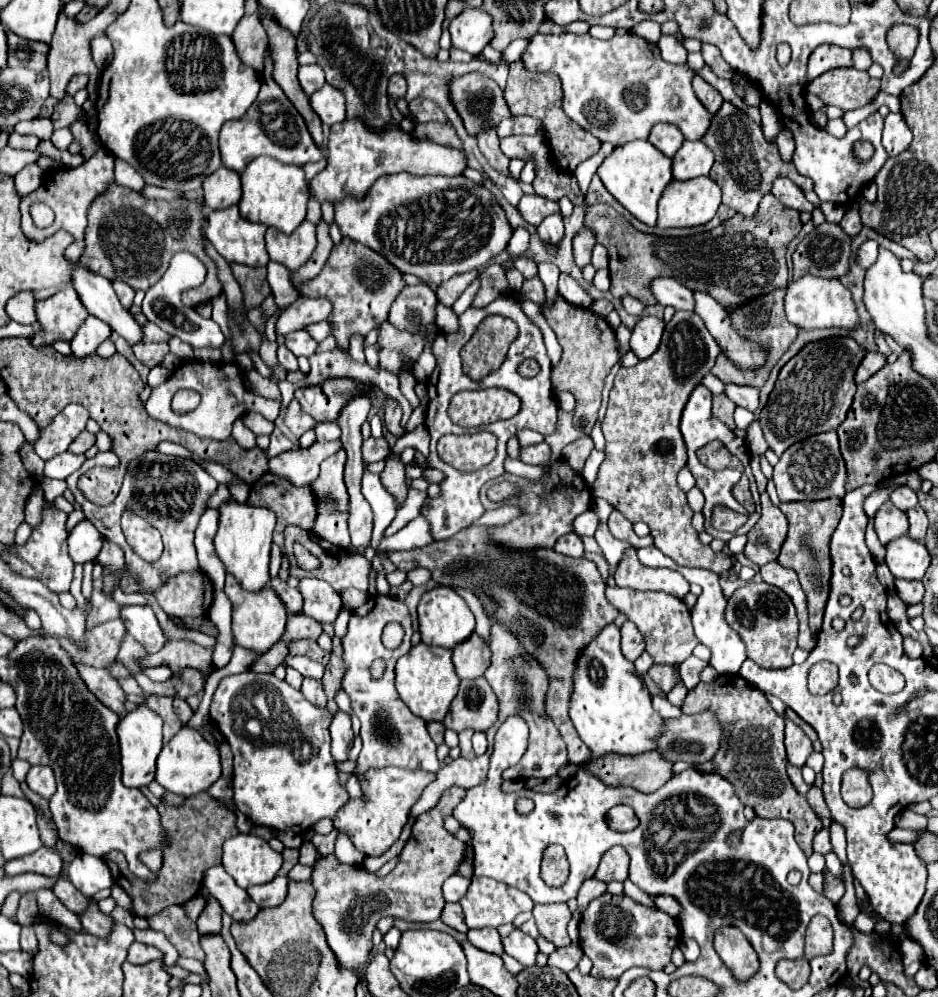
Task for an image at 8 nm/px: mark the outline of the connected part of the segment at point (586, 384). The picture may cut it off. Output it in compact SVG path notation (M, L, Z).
M561 295L552 309L544 311L544 316L550 324L550 328L556 332L558 342L562 346L562 358L552 368L552 388L554 392L566 390L572 392L576 398L576 410L574 410L574 426L582 432L592 432L598 410L602 404L602 388L608 372L612 366L620 360L620 344L616 338L616 332L608 324L606 318L596 316L592 310L575 306L565 301Z

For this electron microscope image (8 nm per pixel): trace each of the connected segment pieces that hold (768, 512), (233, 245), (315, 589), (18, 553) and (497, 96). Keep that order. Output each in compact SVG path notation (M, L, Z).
M766 492L760 494L760 502L762 502L762 514L760 520L746 534L748 542L744 548L744 556L754 564L764 566L778 558L782 542L786 538L788 520L780 512L780 508L772 506Z
M230 206L226 210L212 210L208 212L208 226L206 226L206 238L212 242L216 252L228 262L238 262L244 266L266 266L268 264L268 252L264 248L264 224L248 222L240 216L238 206Z
M302 578L300 592L304 596L304 614L322 624L332 624L338 618L338 612L342 610L342 598L328 582L318 578Z
M44 508L44 522L32 530L32 536L24 546L12 546L8 554L2 554L2 558L22 576L36 578L44 582L52 592L62 594L70 590L72 574L74 574L74 562L68 556L68 544L66 544L66 518L68 514L56 510L56 508Z
M478 72L454 78L450 84L450 96L464 120L468 134L472 136L488 126L498 126L502 118L510 118L510 110L500 86Z

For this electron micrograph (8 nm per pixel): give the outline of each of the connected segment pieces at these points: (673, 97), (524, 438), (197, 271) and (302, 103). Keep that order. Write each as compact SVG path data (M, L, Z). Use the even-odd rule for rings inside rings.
M570 32L558 36L536 34L530 38L520 62L530 72L556 74L562 84L566 116L600 142L620 146L632 140L646 140L650 128L658 122L676 124L686 140L702 140L710 128L712 114L692 90L694 72L688 66L664 62L656 44L632 32L610 40Z
M522 430L518 434L518 440L520 440L522 446L526 446L526 444L538 444L538 442L542 442L544 436L540 432L536 432L536 430Z
M178 252L166 274L148 288L146 292L146 298L142 302L142 314L158 324L164 332L172 334L172 336L178 336L182 342L190 344L192 348L204 348L204 346L222 346L224 344L224 336L220 332L220 326L214 322L214 320L208 320L208 318L202 318L194 308L188 308L182 304L180 296L184 290L188 288L194 288L194 286L200 286L206 278L206 266L190 252Z
M260 10L260 14L262 14L262 24L264 24L264 28L266 28L268 42L270 42L270 48L272 48L272 58L274 58L274 80L276 80L278 86L284 90L284 94L294 102L294 108L304 116L306 126L308 126L308 132L310 132L310 136L312 136L314 144L316 144L318 148L322 148L322 140L324 140L324 136L322 136L322 122L320 122L320 118L318 118L318 114L312 110L312 106L310 106L310 102L308 102L308 96L304 94L304 90L300 88L300 82L298 82L298 78L296 78L296 74L298 74L296 38L294 38L288 30L280 30L280 28L276 26L276 22L272 22L272 18L264 18L264 12L262 12L262 10Z

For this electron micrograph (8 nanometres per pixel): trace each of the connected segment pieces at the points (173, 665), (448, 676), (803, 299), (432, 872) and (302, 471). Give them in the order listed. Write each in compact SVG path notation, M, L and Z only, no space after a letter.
M170 640L164 650L152 656L144 656L140 660L140 670L166 664L174 676L180 676L186 668L194 668L202 672L204 676L210 676L214 672L212 666L212 650L192 642L192 640Z
M420 642L418 646L412 646L408 654L404 654L396 664L396 690L404 704L422 720L444 720L448 714L450 702L454 700L458 692L460 678L452 664L452 650L440 648L440 646L428 646Z
M804 276L794 280L786 290L786 318L802 330L816 328L846 328L854 330L860 326L860 314L852 300L852 292L840 280L826 280L816 276Z
M452 786L450 790L446 790L442 794L442 800L428 810L426 814L422 814L414 826L412 826L412 836L410 842L406 842L404 850L400 852L400 860L396 864L396 868L388 874L388 876L378 876L378 874L368 874L368 870L364 870L364 866L360 864L342 864L334 854L324 856L316 862L316 870L312 874L312 884L316 888L316 898L314 898L314 908L312 914L314 918L322 924L324 932L326 932L326 940L328 946L332 948L336 960L340 962L342 968L346 970L354 970L358 974L358 980L362 980L362 970L364 964L370 956L372 946L368 946L368 942L372 940L372 932L376 930L376 922L384 916L392 916L392 918L402 918L408 922L432 922L438 920L444 908L444 898L442 898L442 884L448 876L452 876L458 868L458 862L464 858L468 846L460 840L456 840L448 830L444 830L444 816L452 814L454 806L458 806L458 802L466 796L466 790L460 786Z
M340 440L336 442L315 442L310 448L290 450L270 458L270 472L292 480L296 486L312 484L320 474L320 462L342 448Z

